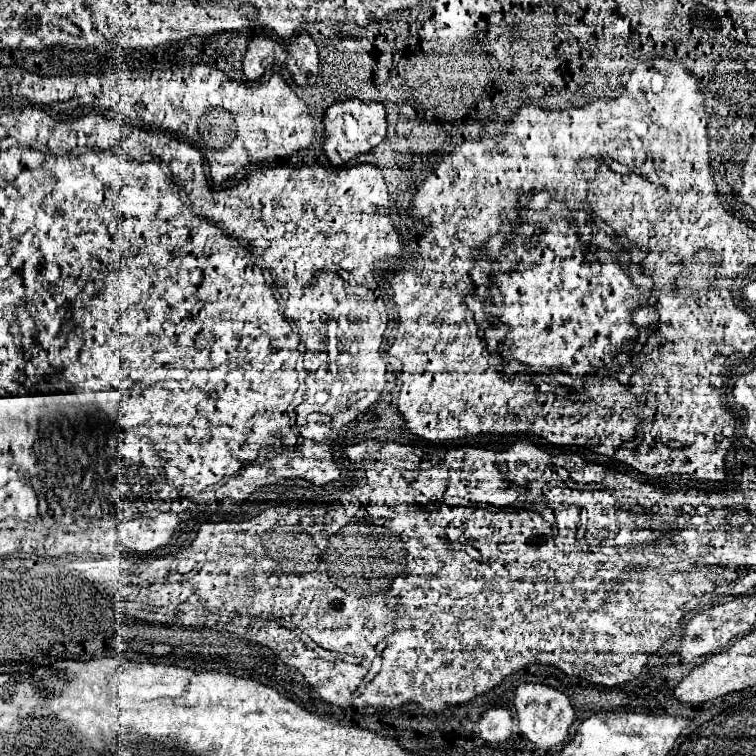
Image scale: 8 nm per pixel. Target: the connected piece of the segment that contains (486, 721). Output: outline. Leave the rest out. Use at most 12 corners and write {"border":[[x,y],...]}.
{"border":[[503,707],[487,709],[477,733],[487,743],[511,737],[513,719]]}

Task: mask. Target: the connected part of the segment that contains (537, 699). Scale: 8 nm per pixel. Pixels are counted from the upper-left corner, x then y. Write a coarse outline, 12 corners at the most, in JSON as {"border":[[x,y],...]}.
{"border":[[545,684],[513,701],[519,731],[541,749],[569,739],[573,705]]}

